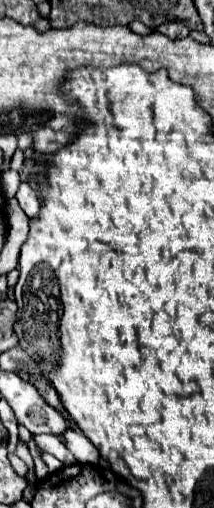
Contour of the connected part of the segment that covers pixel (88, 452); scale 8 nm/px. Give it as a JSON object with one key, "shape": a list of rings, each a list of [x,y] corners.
{"shape":[[[67,429],[63,437],[67,439],[67,449],[75,455],[77,463],[99,465],[99,451],[95,451],[95,445],[81,431]]]}

